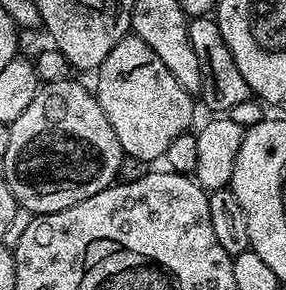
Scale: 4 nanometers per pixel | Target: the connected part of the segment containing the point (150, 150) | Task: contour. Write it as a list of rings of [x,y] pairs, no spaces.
[[[132,35],[119,39],[96,69],[95,77],[97,102],[119,139],[122,154],[134,156],[144,163],[160,162],[172,141],[190,132],[194,98],[179,87],[179,79],[171,75],[167,63],[163,63],[143,39]]]

